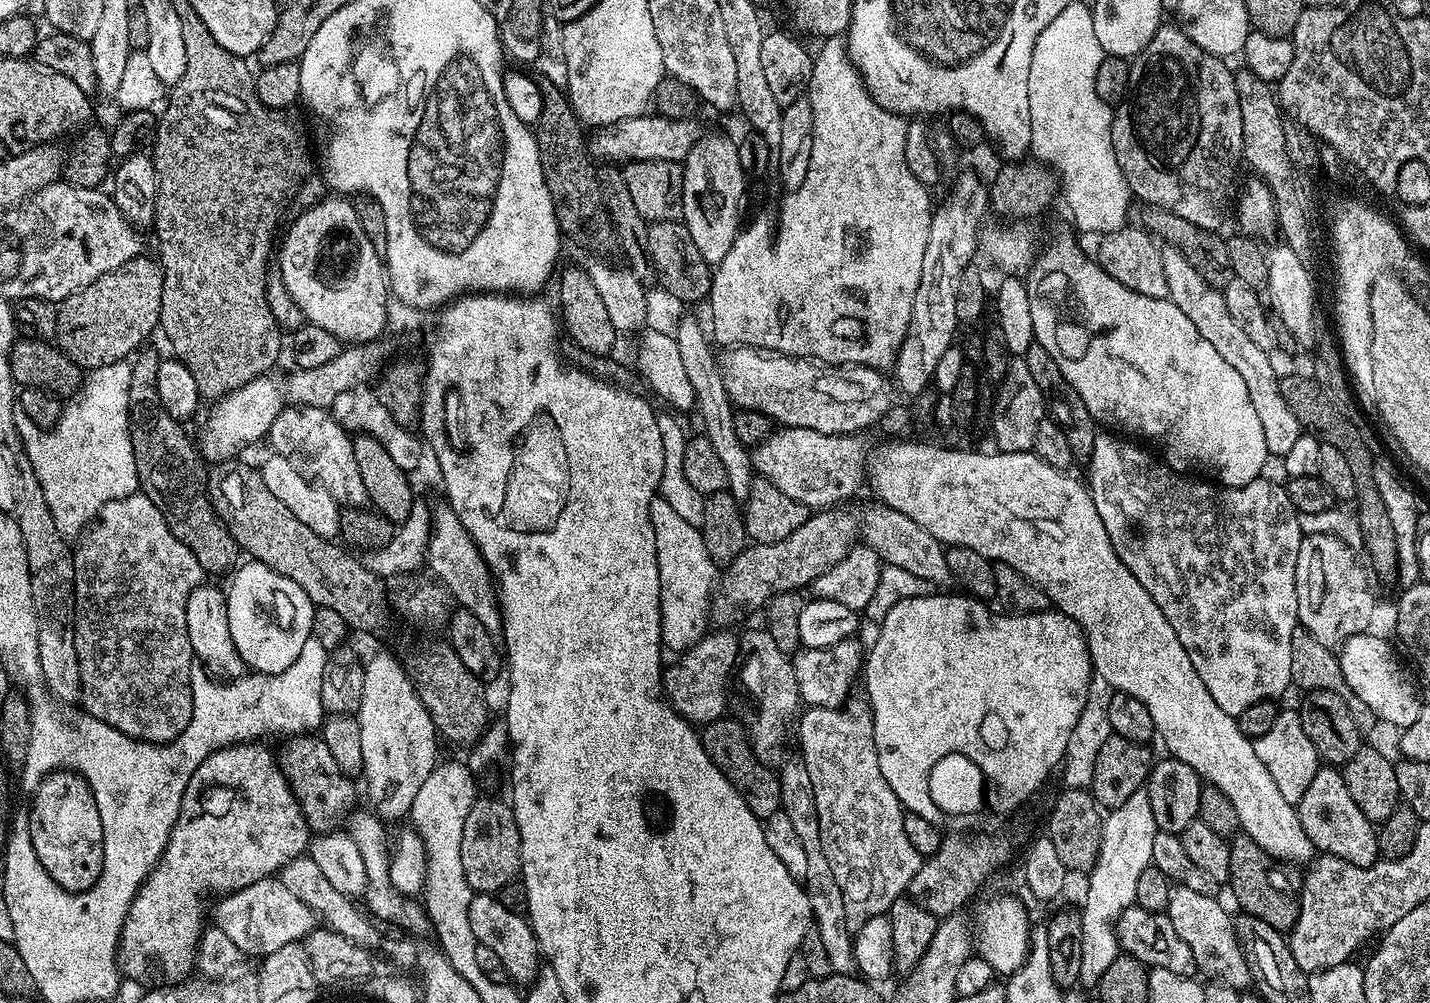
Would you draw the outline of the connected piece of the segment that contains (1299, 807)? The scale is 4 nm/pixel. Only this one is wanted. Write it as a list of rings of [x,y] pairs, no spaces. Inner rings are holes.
[[[1321,766],[1306,786],[1306,794],[1296,803],[1296,813],[1317,853],[1337,856],[1354,866],[1370,866],[1381,859],[1378,850],[1378,828],[1358,810],[1358,802],[1346,790],[1343,771],[1336,766]]]

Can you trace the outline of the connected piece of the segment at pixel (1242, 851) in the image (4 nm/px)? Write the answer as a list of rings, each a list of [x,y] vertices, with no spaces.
[[[1237,834],[1230,840],[1230,878],[1228,884],[1232,888],[1232,896],[1241,904],[1243,911],[1254,918],[1262,918],[1262,922],[1270,922],[1270,926],[1281,930],[1291,930],[1298,918],[1300,909],[1300,886],[1302,876],[1291,863],[1281,862],[1268,854],[1254,838]]]

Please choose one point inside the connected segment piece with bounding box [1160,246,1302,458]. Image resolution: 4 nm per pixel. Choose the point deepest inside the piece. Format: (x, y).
(1205, 305)

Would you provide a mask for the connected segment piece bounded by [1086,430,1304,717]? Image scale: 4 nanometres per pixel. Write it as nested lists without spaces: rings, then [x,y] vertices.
[[[1104,430],[1094,438],[1094,450],[1088,464],[1088,480],[1086,487],[1092,493],[1092,501],[1098,510],[1098,518],[1102,518],[1102,526],[1106,526],[1106,534],[1110,534],[1110,542],[1122,558],[1126,570],[1146,586],[1150,593],[1150,598],[1158,602],[1158,610],[1166,614],[1166,622],[1174,626],[1174,634],[1178,634],[1178,642],[1182,642],[1182,647],[1186,649],[1186,654],[1190,654],[1190,662],[1194,662],[1194,670],[1198,670],[1198,678],[1206,682],[1206,690],[1210,690],[1214,702],[1226,710],[1226,714],[1240,716],[1246,706],[1254,706],[1254,702],[1263,700],[1275,701],[1276,696],[1283,694],[1287,688],[1293,687],[1292,671],[1290,670],[1290,642],[1292,632],[1299,627],[1297,618],[1297,560],[1298,550],[1301,549],[1303,532],[1301,530],[1300,517],[1293,503],[1290,502],[1287,489],[1261,476],[1254,482],[1247,483],[1242,487],[1226,487],[1218,485],[1208,480],[1187,480],[1189,477],[1184,474],[1174,475],[1171,468],[1164,463],[1163,459],[1151,456],[1147,452],[1147,447],[1133,442],[1128,438],[1121,438],[1111,431]]]

